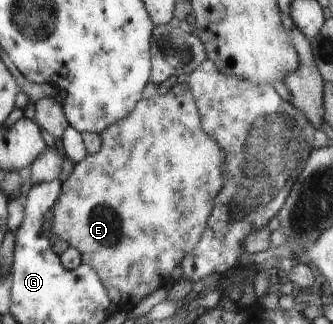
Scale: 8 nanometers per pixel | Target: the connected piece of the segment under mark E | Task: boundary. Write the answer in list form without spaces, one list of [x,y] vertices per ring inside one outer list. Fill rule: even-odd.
[[[186,83],[176,84],[166,94],[157,94],[155,97],[140,101],[130,114],[120,119],[120,122],[111,124],[100,135],[100,150],[94,155],[88,154],[83,161],[75,164],[68,178],[62,181],[62,193],[56,199],[56,206],[53,207],[53,227],[51,230],[58,238],[66,240],[70,247],[74,247],[80,252],[82,263],[95,267],[99,277],[108,288],[110,297],[114,300],[115,308],[117,308],[120,300],[130,300],[132,304],[137,304],[142,298],[150,296],[156,288],[162,287],[162,280],[166,281],[166,277],[171,276],[172,270],[180,262],[183,262],[184,257],[199,244],[200,239],[203,237],[204,229],[207,227],[208,217],[214,208],[215,198],[222,192],[223,186],[227,181],[227,174],[224,172],[226,154],[214,142],[214,137],[212,135],[208,136],[207,131],[203,129],[198,104],[195,102],[195,97]]]

